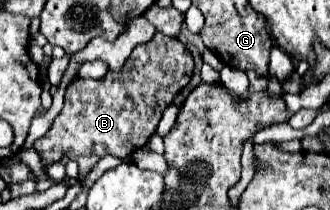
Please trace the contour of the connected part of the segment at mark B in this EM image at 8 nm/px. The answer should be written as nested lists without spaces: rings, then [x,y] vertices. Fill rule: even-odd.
[[[155,34],[147,42],[147,54],[131,54],[121,70],[117,72],[109,70],[99,80],[75,78],[65,90],[63,110],[53,120],[49,132],[43,138],[39,138],[33,144],[33,148],[41,154],[45,164],[59,162],[63,156],[75,160],[79,164],[79,180],[83,180],[83,176],[87,176],[105,154],[125,158],[131,156],[135,150],[143,148],[151,138],[151,134],[155,132],[155,126],[161,120],[163,110],[189,84],[191,74],[193,74],[193,58],[187,46],[177,38]]]

